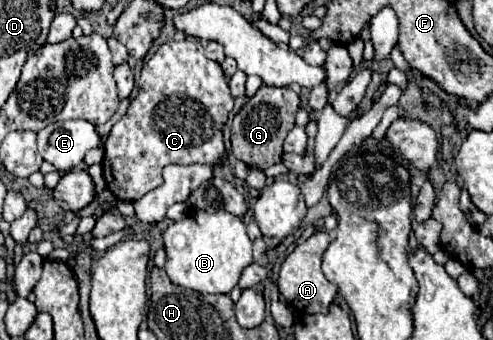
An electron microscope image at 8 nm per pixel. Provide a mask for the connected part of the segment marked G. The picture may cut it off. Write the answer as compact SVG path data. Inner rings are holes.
M261 86L255 96L245 98L241 110L235 114L231 124L231 144L233 156L245 162L249 168L267 170L269 166L281 162L283 154L283 140L287 132L295 126L295 114L301 108L299 94L291 88L275 88L275 86Z

